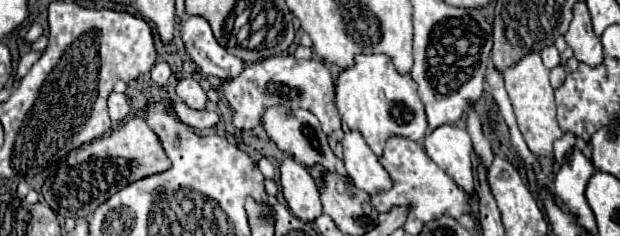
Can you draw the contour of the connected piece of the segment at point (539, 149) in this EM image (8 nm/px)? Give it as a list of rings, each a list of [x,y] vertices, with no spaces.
[[[527,54],[525,58],[519,60],[517,66],[507,68],[503,72],[505,78],[505,90],[511,98],[519,130],[529,146],[529,150],[535,156],[551,156],[553,154],[553,142],[563,136],[557,116],[555,116],[555,98],[553,98],[553,88],[549,84],[549,70],[541,62],[539,54]]]

